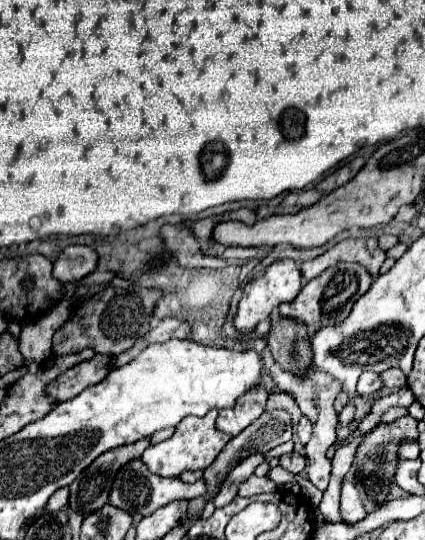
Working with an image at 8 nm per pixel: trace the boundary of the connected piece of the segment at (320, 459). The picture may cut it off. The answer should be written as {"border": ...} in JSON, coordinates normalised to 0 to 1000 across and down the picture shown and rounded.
{"border":[[[635,667],[635,674],[631,674],[631,685],[635,685],[635,693],[640,693],[640,704],[645,704],[645,711],[664,722],[664,726],[673,726],[673,730],[682,730],[682,733],[692,733],[692,741],[701,744],[701,752],[706,752],[706,759],[711,759],[711,767],[715,770],[725,770],[729,774],[729,781],[734,781],[734,789],[739,789],[739,804],[734,804],[734,815],[725,819],[725,826],[720,826],[720,848],[725,848],[725,889],[748,904],[748,907],[767,907],[772,904],[772,889],[776,889],[776,848],[767,844],[767,837],[772,837],[772,830],[786,822],[786,815],[791,815],[791,785],[795,785],[795,770],[791,770],[791,759],[786,759],[786,737],[795,733],[795,726],[805,722],[805,707],[800,704],[791,704],[791,700],[781,700],[781,696],[772,696],[767,689],[739,689],[739,696],[725,704],[725,700],[701,700],[701,696],[687,696],[682,689],[668,689],[649,670],[640,670]]]}

